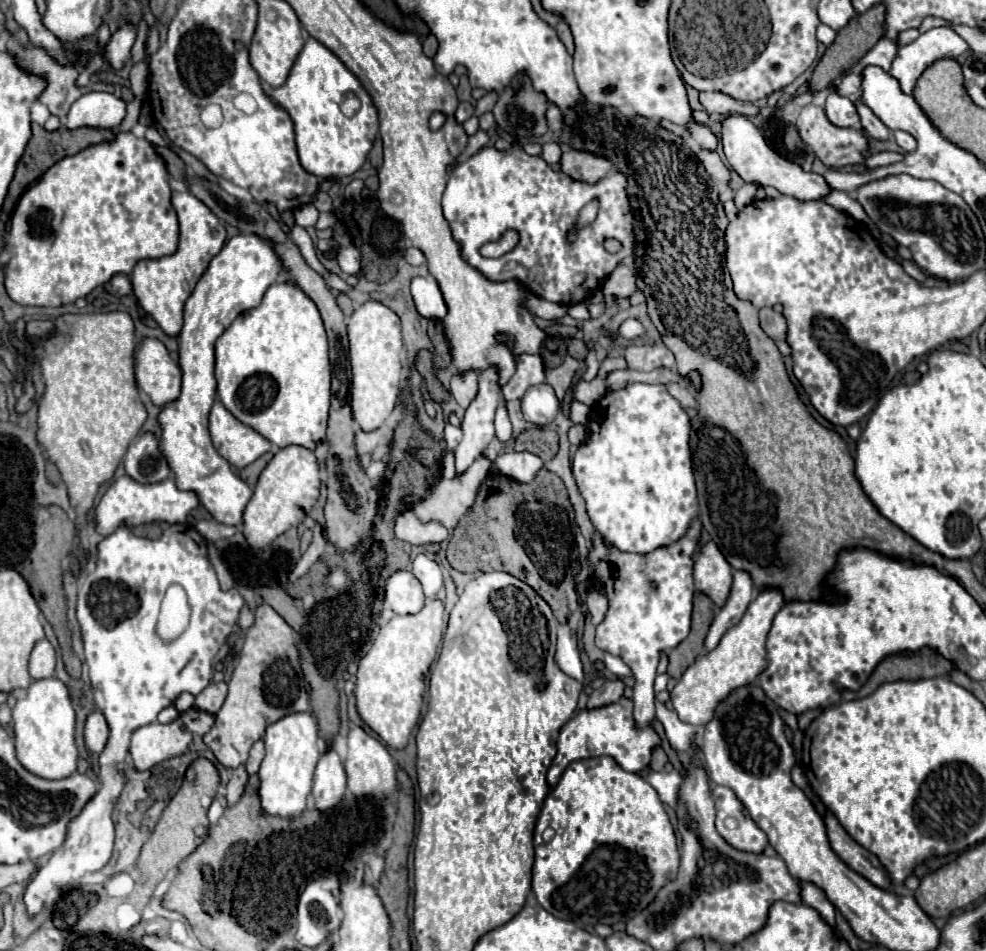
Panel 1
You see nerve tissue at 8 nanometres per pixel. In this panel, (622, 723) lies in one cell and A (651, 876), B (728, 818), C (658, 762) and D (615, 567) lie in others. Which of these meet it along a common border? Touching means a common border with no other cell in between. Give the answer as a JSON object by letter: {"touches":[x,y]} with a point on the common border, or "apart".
{"A":{"touches":[598,756]},"B":"apart","C":{"touches":[650,755]},"D":{"touches":[633,717]}}

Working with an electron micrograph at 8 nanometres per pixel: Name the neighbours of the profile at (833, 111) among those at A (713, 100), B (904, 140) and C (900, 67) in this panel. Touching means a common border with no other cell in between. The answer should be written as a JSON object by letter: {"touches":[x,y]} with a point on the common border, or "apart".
{"A":"apart","B":"apart","C":"apart"}

